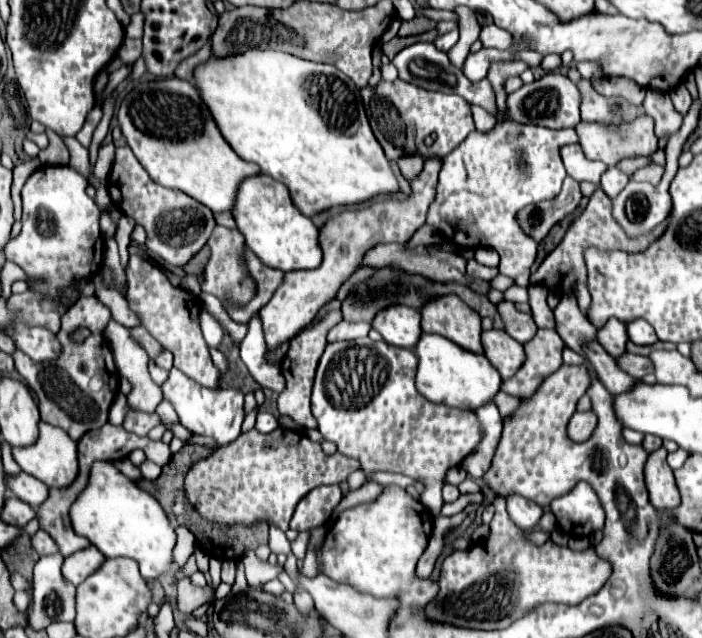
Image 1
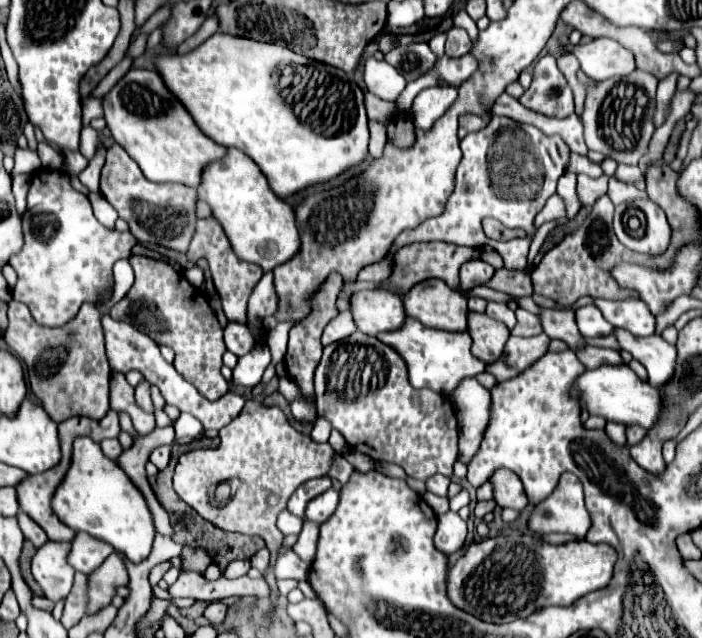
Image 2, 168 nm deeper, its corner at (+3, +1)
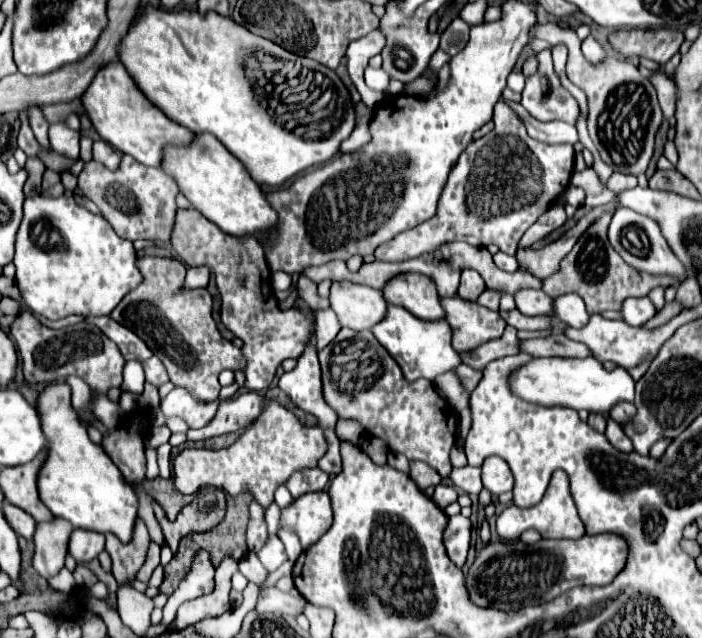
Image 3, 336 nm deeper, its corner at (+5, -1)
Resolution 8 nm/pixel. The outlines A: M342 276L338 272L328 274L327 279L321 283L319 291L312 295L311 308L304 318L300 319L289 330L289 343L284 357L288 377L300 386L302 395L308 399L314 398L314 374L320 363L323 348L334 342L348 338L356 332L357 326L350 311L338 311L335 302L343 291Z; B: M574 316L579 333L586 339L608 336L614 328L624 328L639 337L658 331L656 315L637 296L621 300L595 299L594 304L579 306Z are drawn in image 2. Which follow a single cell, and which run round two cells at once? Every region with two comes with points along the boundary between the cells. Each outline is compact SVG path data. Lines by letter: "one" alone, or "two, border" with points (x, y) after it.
A: two, border (338, 311), (324, 326), (321, 335), (323, 347)
B: two, border (593, 305), (603, 316), (614, 327)

